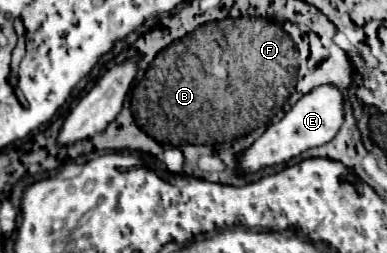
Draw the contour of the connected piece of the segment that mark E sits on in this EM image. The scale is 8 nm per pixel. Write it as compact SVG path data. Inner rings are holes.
M321 84L307 92L301 100L297 100L291 110L273 126L267 128L267 132L239 156L239 170L241 172L257 172L259 168L281 164L309 148L317 148L327 144L331 140L345 118L343 108L343 92L335 84Z

